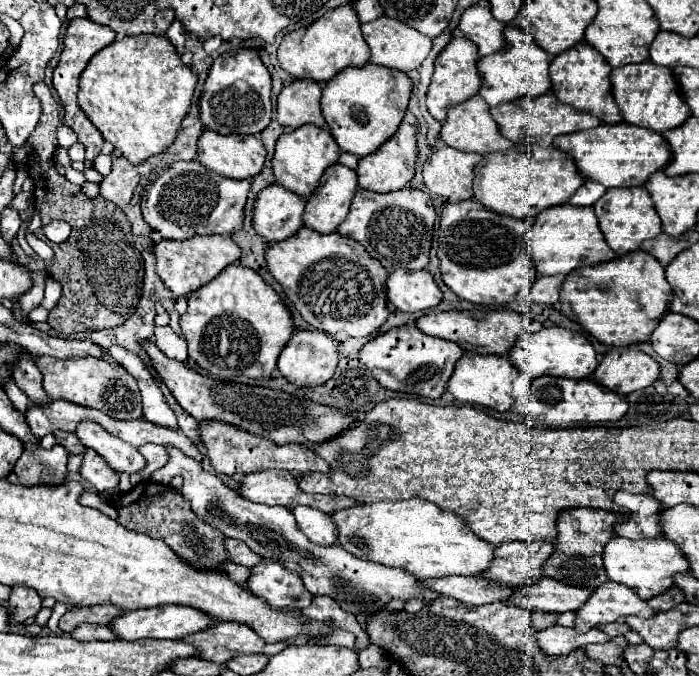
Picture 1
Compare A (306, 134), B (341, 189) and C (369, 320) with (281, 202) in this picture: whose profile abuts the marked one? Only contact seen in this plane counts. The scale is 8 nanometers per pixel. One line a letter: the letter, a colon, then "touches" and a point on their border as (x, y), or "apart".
A: touches (290, 190)
B: touches (302, 213)
C: touches (287, 236)

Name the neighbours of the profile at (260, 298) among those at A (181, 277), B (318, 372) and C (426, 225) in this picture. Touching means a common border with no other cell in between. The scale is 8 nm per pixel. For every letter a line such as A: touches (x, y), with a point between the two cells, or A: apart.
A: touches (212, 279)
B: touches (284, 347)
C: apart

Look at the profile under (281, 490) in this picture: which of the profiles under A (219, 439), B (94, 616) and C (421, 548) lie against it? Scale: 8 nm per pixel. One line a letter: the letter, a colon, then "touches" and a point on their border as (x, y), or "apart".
A: touches (269, 469)
B: apart
C: touches (342, 508)

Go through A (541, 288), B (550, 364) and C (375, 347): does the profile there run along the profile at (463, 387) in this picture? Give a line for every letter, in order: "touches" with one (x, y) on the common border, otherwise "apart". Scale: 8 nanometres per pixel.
A: apart
B: touches (510, 362)
C: touches (453, 370)

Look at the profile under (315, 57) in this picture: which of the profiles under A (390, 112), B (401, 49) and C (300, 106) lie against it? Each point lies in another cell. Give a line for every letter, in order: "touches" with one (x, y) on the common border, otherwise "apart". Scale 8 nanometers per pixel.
A: touches (342, 69)
B: touches (366, 42)
C: touches (310, 80)

